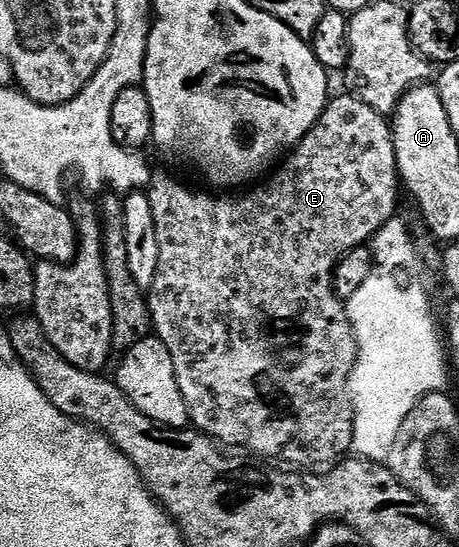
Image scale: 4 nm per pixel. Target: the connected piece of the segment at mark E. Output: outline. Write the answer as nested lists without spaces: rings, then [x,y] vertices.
[[[349,92],[344,93],[345,94],[339,95],[338,98],[337,95],[330,97],[329,103],[325,105],[325,110],[321,113],[321,118],[318,122],[316,122],[316,124],[305,133],[305,135],[301,138],[301,141],[293,147],[288,157],[286,157],[284,161],[282,161],[280,165],[278,165],[276,169],[274,169],[272,173],[264,179],[264,181],[257,184],[262,184],[262,186],[254,185],[252,188],[246,189],[241,193],[209,192],[213,194],[204,194],[201,190],[192,190],[191,187],[184,186],[179,179],[172,178],[169,174],[154,173],[147,187],[147,193],[149,199],[151,200],[151,210],[155,212],[155,228],[159,232],[159,268],[155,272],[155,280],[153,281],[152,288],[147,291],[147,297],[149,299],[149,307],[151,308],[153,328],[156,337],[161,338],[163,340],[163,344],[167,344],[167,352],[171,352],[171,360],[175,360],[175,372],[177,373],[177,379],[179,380],[179,388],[187,400],[190,423],[192,423],[196,429],[200,430],[202,434],[208,434],[210,438],[216,440],[222,447],[230,448],[229,446],[242,446],[243,449],[250,450],[253,454],[258,454],[258,456],[253,455],[258,459],[276,460],[278,463],[288,464],[293,468],[329,468],[342,461],[342,459],[344,459],[346,455],[353,450],[354,413],[351,405],[351,399],[349,397],[349,378],[353,375],[353,369],[357,363],[357,336],[353,331],[353,324],[349,319],[349,311],[346,303],[340,298],[337,294],[337,289],[333,286],[333,273],[337,271],[337,265],[341,263],[341,258],[344,254],[351,252],[356,248],[356,246],[366,245],[366,243],[370,240],[377,237],[377,233],[379,233],[379,231],[381,231],[387,223],[394,221],[396,214],[393,213],[397,210],[397,197],[399,197],[400,194],[403,194],[403,183],[397,172],[397,157],[395,156],[393,128],[390,119],[386,117],[386,115],[380,114],[380,112],[375,108],[371,108],[371,104],[367,104],[363,101],[363,99],[354,96]]]

